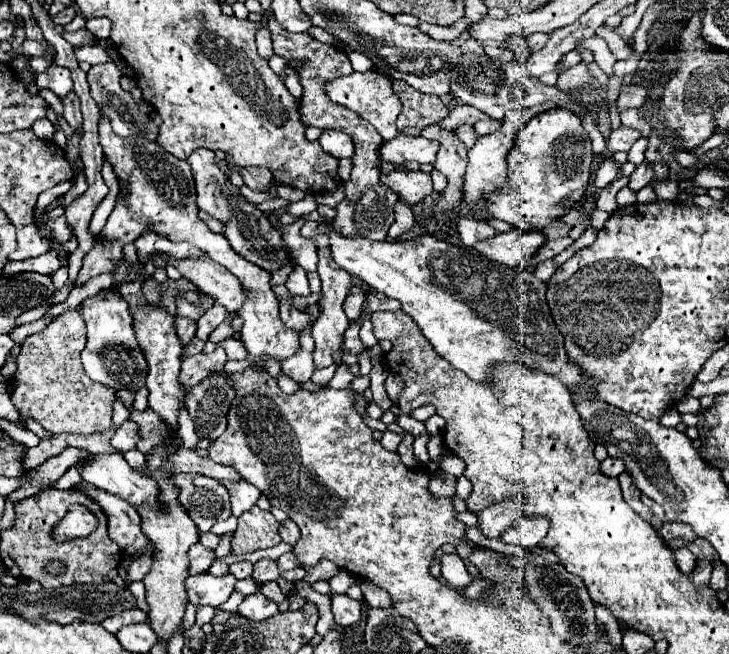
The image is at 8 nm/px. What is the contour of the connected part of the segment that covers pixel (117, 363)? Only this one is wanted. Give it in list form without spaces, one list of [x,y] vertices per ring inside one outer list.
[[[106,289],[102,291],[102,297],[94,295],[82,301],[80,311],[88,327],[88,341],[82,351],[82,365],[88,377],[112,389],[130,389],[130,391],[142,389],[146,383],[148,365],[136,341],[132,315],[128,311],[128,305],[122,301],[122,297]]]

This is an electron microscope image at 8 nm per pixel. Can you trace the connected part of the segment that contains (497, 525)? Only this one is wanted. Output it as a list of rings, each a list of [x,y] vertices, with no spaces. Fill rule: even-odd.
[[[508,497],[504,501],[500,501],[498,505],[490,505],[488,509],[478,513],[480,519],[480,531],[486,537],[498,537],[500,533],[504,533],[504,529],[508,529],[508,525],[512,525],[518,517],[522,517],[522,499],[516,497]]]

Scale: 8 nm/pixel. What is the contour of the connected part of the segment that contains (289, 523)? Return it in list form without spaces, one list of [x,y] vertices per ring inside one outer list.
[[[286,519],[280,523],[280,529],[278,529],[282,541],[290,543],[290,545],[296,545],[296,541],[300,539],[300,533],[298,533],[298,525],[292,521],[292,519]]]

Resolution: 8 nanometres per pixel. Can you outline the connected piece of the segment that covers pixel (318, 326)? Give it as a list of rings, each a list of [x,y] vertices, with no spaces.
[[[318,235],[316,239],[316,247],[318,247],[318,275],[322,279],[322,299],[320,299],[320,307],[322,307],[322,313],[320,317],[316,319],[316,323],[312,325],[312,337],[316,341],[316,349],[314,349],[314,365],[316,369],[324,369],[328,365],[332,365],[332,353],[334,351],[340,351],[344,355],[344,363],[348,365],[356,365],[358,363],[358,357],[356,355],[350,355],[350,353],[344,353],[342,351],[342,335],[344,331],[348,329],[350,321],[342,309],[342,303],[352,287],[352,275],[344,269],[340,269],[334,259],[332,259],[332,253],[330,253],[330,245],[328,245],[328,237],[326,235]]]

